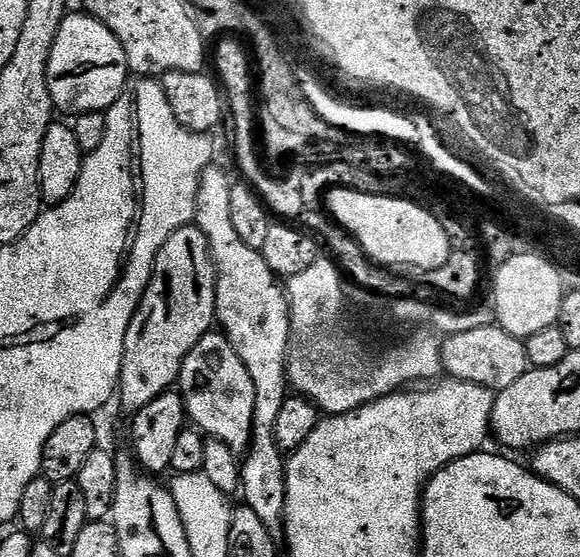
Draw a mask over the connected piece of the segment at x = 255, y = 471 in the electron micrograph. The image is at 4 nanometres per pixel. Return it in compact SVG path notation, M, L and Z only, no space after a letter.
M211 165L202 170L198 196L196 197L196 213L194 223L208 237L210 256L214 258L214 270L218 277L216 285L217 322L222 323L221 330L230 340L232 349L240 356L240 361L248 365L248 373L252 376L252 385L256 388L256 413L252 413L252 437L250 447L244 453L242 464L242 486L240 488L241 502L251 507L264 521L268 533L278 541L284 535L284 520L286 517L286 465L287 456L276 445L276 420L284 401L288 398L288 356L292 346L290 329L290 300L286 298L285 286L279 276L264 261L261 251L252 249L252 245L244 245L240 241L240 233L232 225L232 189L234 183L230 175L222 167Z

